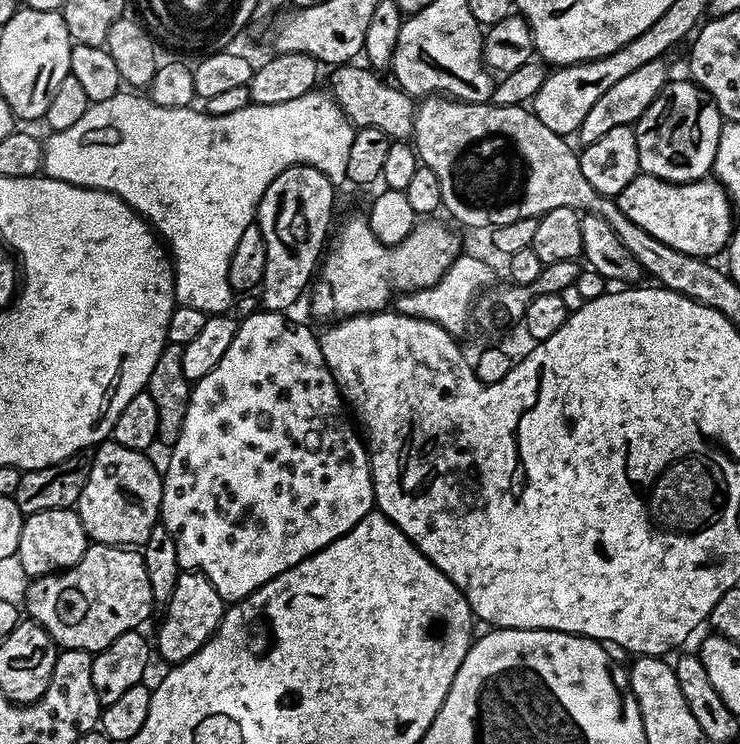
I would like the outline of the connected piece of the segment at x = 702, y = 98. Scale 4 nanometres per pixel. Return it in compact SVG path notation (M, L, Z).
M673 79L646 106L634 131L638 142L640 172L675 184L703 180L713 171L722 117L715 102L691 79Z

